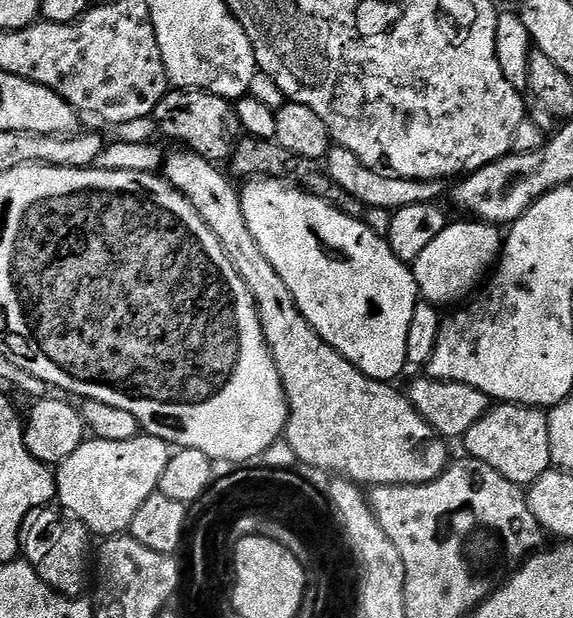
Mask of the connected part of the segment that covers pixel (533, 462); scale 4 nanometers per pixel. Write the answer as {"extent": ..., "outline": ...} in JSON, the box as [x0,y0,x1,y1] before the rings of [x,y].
{"extent":[462,403,552,486],"outline":[[[497,403],[489,407],[488,413],[462,437],[462,445],[469,457],[502,474],[517,486],[530,486],[542,474],[552,468],[550,458],[550,426],[548,412],[539,408],[528,408],[525,404]]]}

